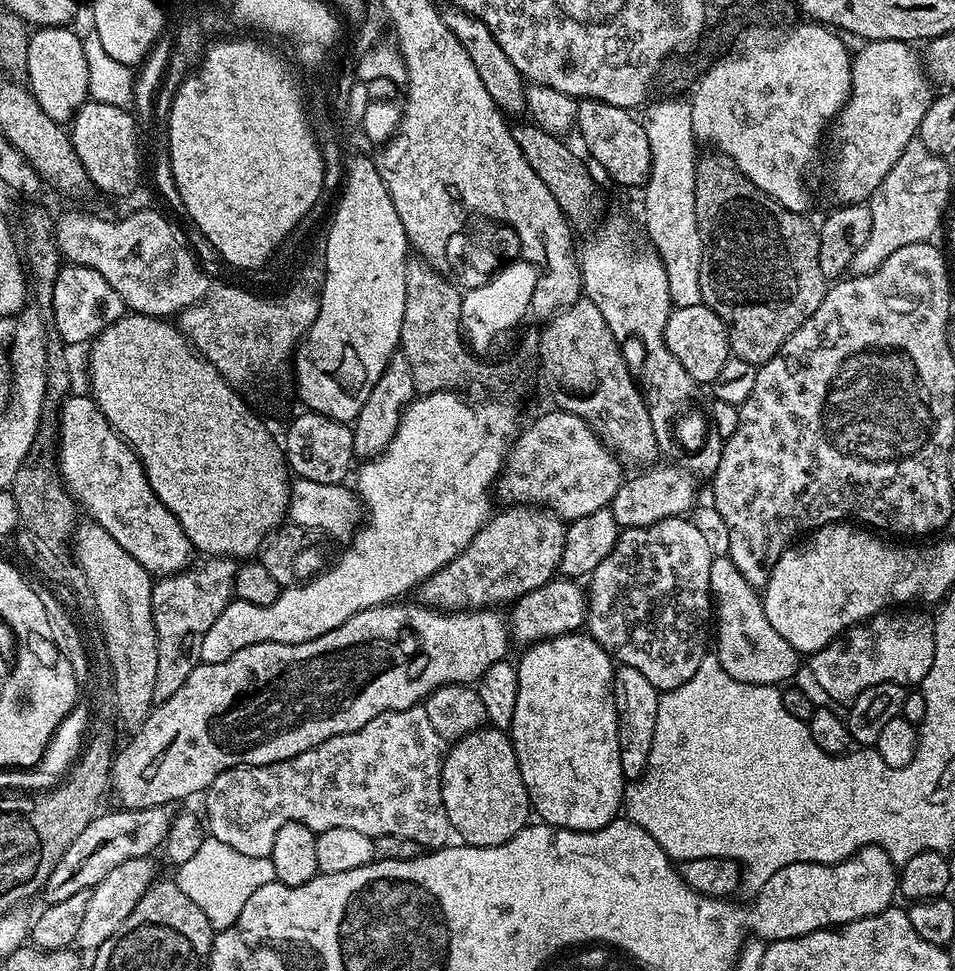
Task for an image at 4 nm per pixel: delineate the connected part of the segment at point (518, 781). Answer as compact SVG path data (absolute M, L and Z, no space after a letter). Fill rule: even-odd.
M481 726L455 741L444 753L442 802L452 831L473 848L510 842L530 820L528 791L518 770L518 758L507 731Z

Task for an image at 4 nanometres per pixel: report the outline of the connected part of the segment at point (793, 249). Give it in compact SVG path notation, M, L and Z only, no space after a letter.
M711 155L697 159L694 178L694 210L702 238L702 270L698 274L700 298L727 326L731 355L759 366L774 358L790 334L822 306L826 281L818 266L820 233L805 213L782 206L754 186L751 175L741 171L727 156Z

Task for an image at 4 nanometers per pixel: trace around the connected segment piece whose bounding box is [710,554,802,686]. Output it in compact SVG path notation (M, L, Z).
M716 554L712 557L710 562L710 592L714 597L714 655L720 659L720 665L726 670L726 674L730 674L738 682L746 682L747 684L780 686L785 682L791 681L791 676L800 668L801 653L796 652L794 646L790 646L790 642L786 642L786 638L782 638L782 634L778 634L778 630L774 630L774 626L770 626L770 618L766 618L763 595L761 595L757 588L750 586L750 582L746 582L746 578L742 578L742 573L738 570L738 566L734 566L734 562L727 554Z

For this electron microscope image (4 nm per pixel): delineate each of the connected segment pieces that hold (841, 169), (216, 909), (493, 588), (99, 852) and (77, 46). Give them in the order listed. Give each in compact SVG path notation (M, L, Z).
M869 40L859 45L860 53L852 56L852 85L848 101L840 107L830 128L836 139L836 165L832 168L832 192L841 205L862 204L872 199L880 183L902 158L902 154L917 139L922 118L934 99L930 76L922 63L922 56L911 43L902 40Z
M206 838L195 845L192 852L184 860L184 865L174 873L174 879L182 894L206 914L213 929L223 930L236 922L238 914L242 914L242 906L250 899L250 894L258 890L258 886L266 886L276 880L274 862L268 856L250 858L250 854L238 854L234 846L226 846L226 842Z
M513 503L508 507L512 508L498 513L497 516L495 513L487 524L481 526L476 537L470 542L470 546L462 554L456 556L441 572L434 573L433 576L426 578L418 585L418 593L420 592L420 596L418 596L419 603L427 604L430 608L439 608L441 612L467 612L478 608L491 609L493 606L500 606L496 604L506 603L505 605L507 605L519 600L521 596L525 596L530 590L538 590L538 586L542 586L547 580L551 580L557 575L560 559L562 558L562 546L566 546L567 527L565 521L561 520L555 512L550 512L543 506Z
M173 805L150 806L149 808L125 808L97 815L95 820L70 842L66 854L54 866L50 878L45 882L42 896L48 904L63 902L70 894L78 894L95 888L114 866L122 866L122 862L133 860L139 856L151 857L152 851L167 841L168 831L174 815Z
M40 26L29 35L26 66L26 87L32 97L62 125L67 125L90 97L90 70L86 66L86 50L81 33L71 32L68 26Z

